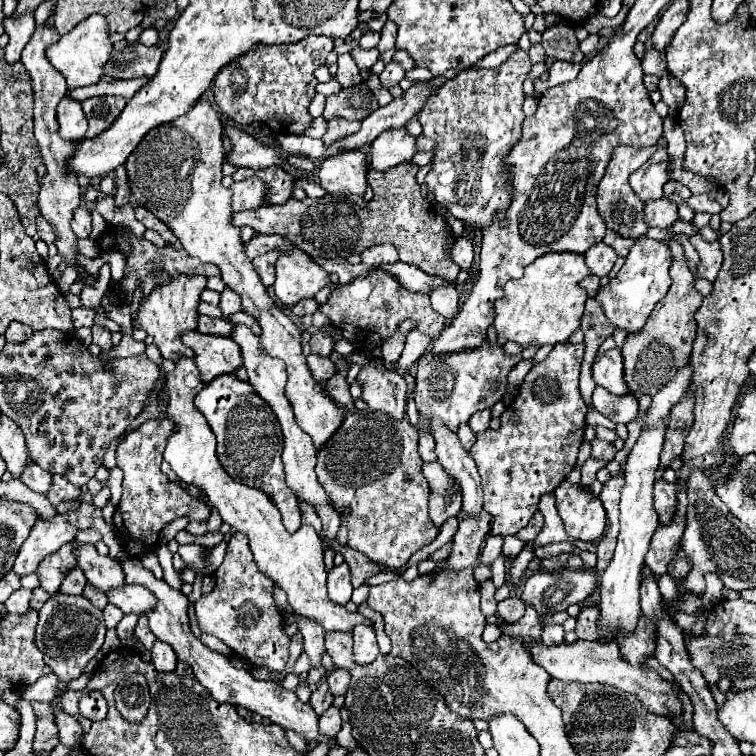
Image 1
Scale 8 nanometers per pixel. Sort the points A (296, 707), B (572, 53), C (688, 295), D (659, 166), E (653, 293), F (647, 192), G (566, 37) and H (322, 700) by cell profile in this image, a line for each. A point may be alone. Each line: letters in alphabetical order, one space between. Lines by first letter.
A
B G
C
D F
E
H

